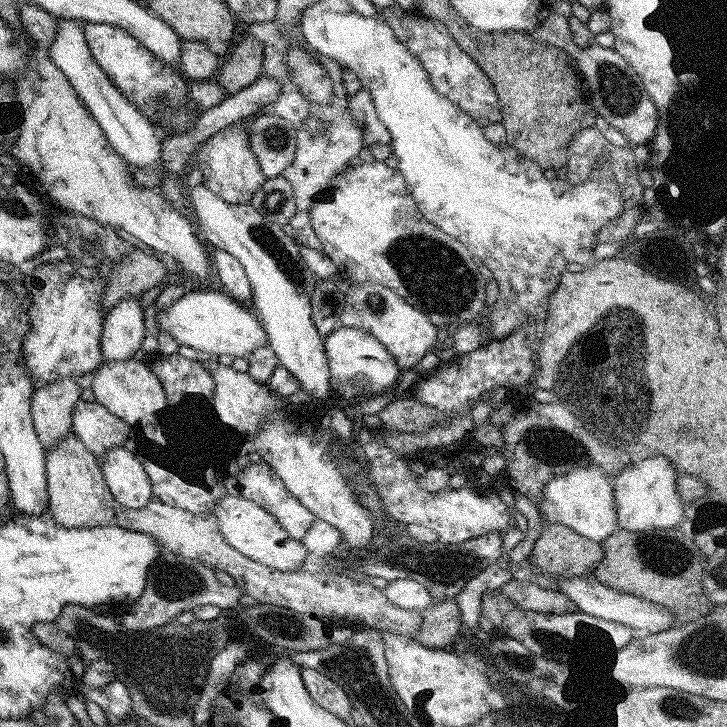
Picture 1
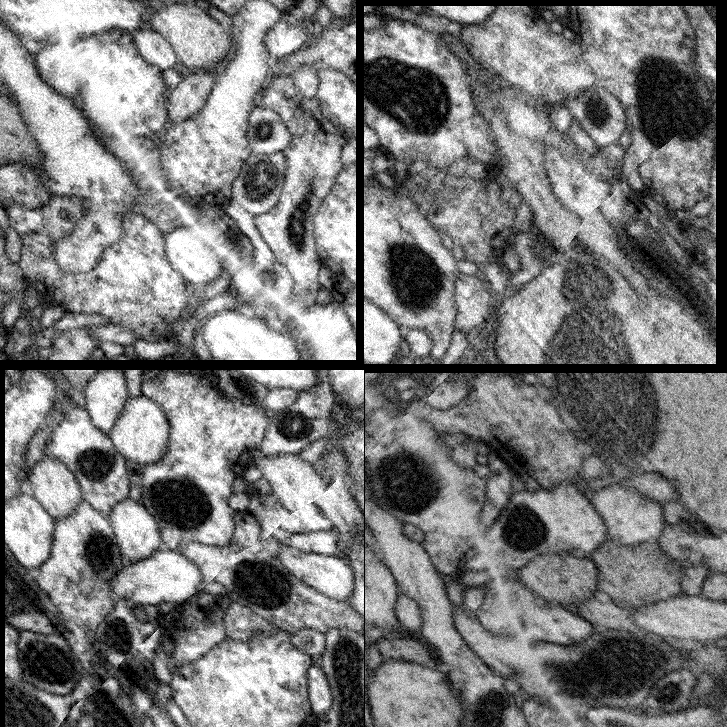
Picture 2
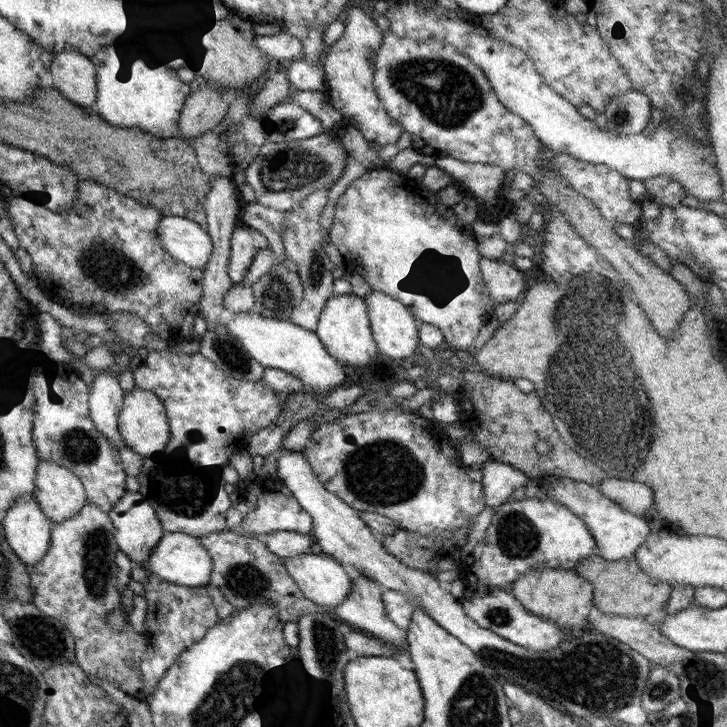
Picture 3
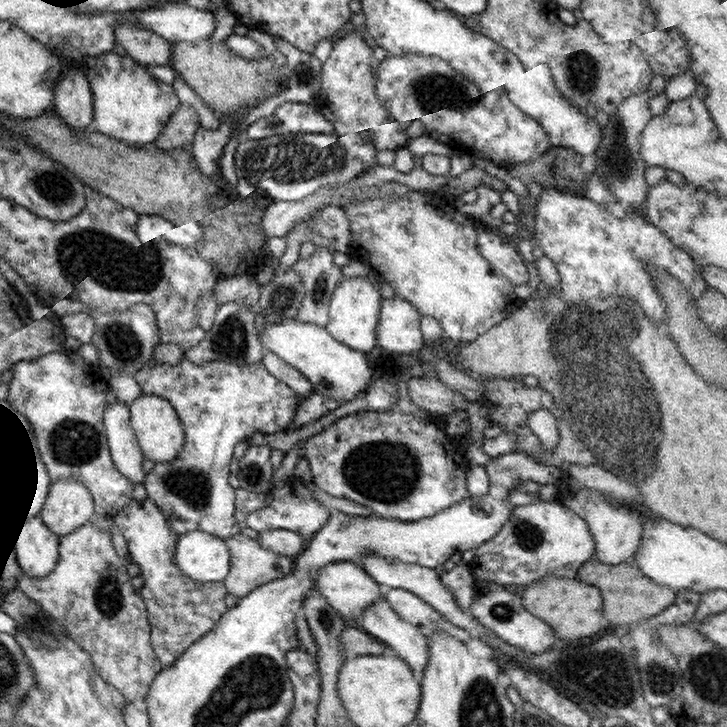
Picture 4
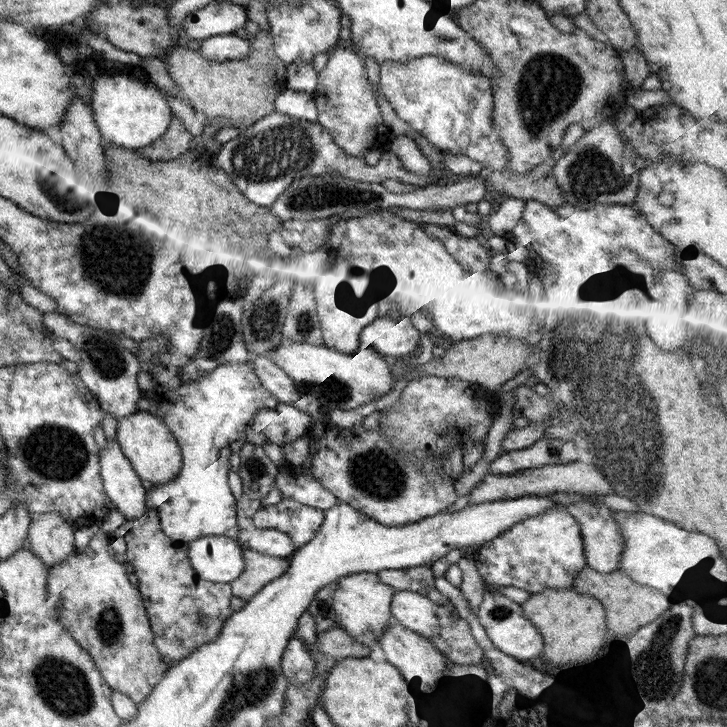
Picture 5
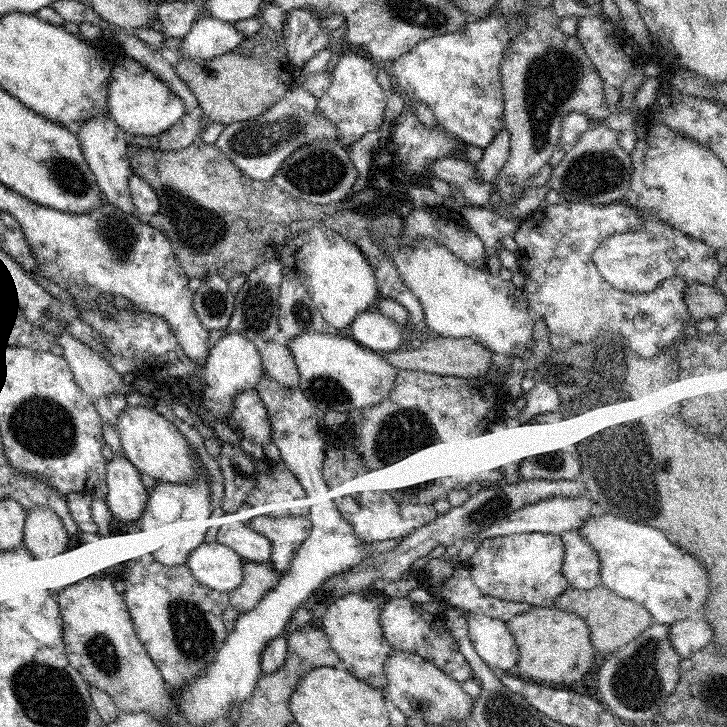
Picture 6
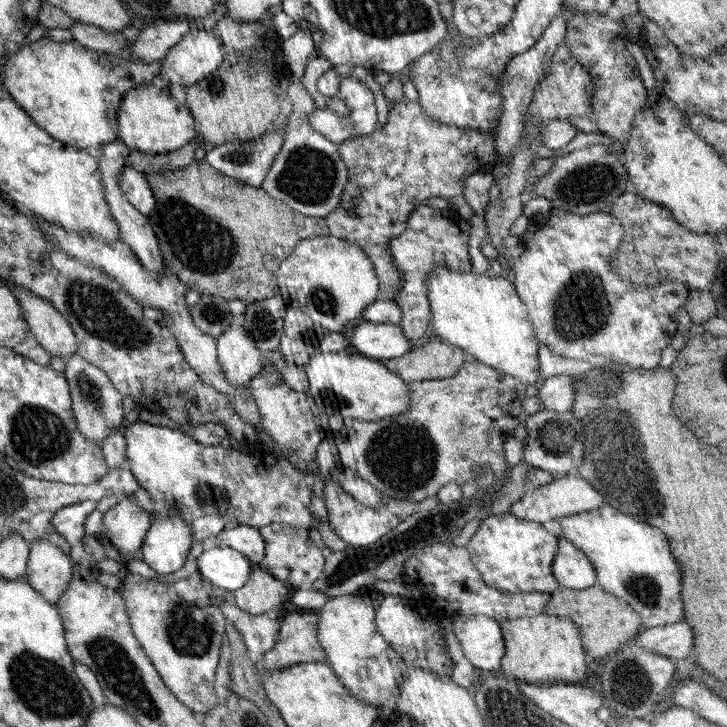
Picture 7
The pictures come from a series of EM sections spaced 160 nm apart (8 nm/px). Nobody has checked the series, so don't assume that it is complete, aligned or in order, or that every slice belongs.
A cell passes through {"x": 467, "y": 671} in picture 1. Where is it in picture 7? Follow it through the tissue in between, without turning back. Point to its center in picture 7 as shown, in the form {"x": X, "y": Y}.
{"x": 312, "y": 701}

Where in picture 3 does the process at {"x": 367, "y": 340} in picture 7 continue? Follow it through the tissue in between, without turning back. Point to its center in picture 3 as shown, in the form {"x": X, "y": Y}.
{"x": 395, "y": 330}

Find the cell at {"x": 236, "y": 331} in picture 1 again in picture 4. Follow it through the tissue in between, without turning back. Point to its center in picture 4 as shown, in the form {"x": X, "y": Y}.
{"x": 335, "y": 371}

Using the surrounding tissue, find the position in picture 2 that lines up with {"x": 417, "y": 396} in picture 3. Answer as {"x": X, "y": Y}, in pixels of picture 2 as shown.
{"x": 405, "y": 406}

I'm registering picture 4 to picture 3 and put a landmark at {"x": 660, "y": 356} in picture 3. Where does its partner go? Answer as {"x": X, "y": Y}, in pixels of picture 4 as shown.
{"x": 669, "y": 352}

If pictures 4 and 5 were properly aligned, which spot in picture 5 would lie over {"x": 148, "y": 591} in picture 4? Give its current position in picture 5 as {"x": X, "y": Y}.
{"x": 151, "y": 592}

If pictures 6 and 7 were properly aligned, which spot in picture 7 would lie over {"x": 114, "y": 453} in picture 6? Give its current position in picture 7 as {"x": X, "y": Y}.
{"x": 118, "y": 465}

